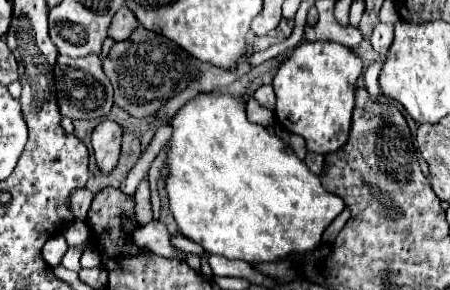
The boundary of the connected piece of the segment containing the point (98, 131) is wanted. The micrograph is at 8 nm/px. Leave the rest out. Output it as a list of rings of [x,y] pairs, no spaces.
[[[103,120],[93,130],[91,142],[101,172],[111,172],[117,166],[119,152],[121,152],[121,138],[123,138],[123,130],[113,120]]]

